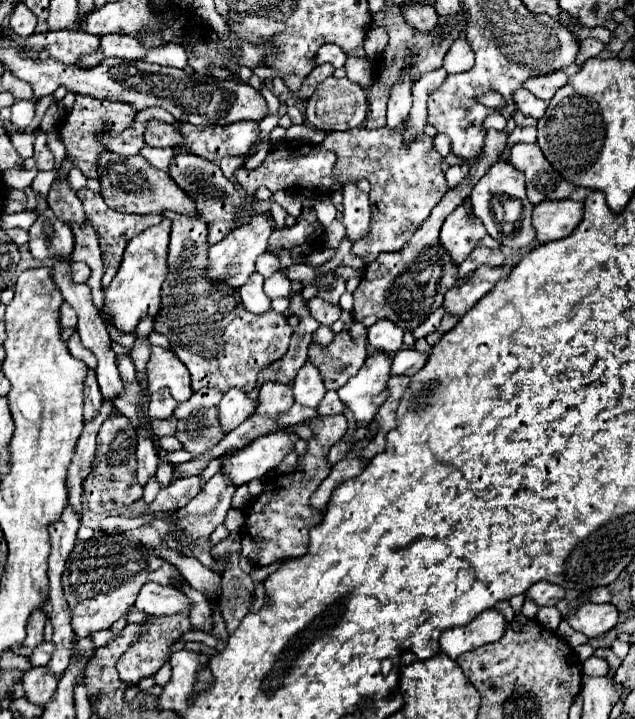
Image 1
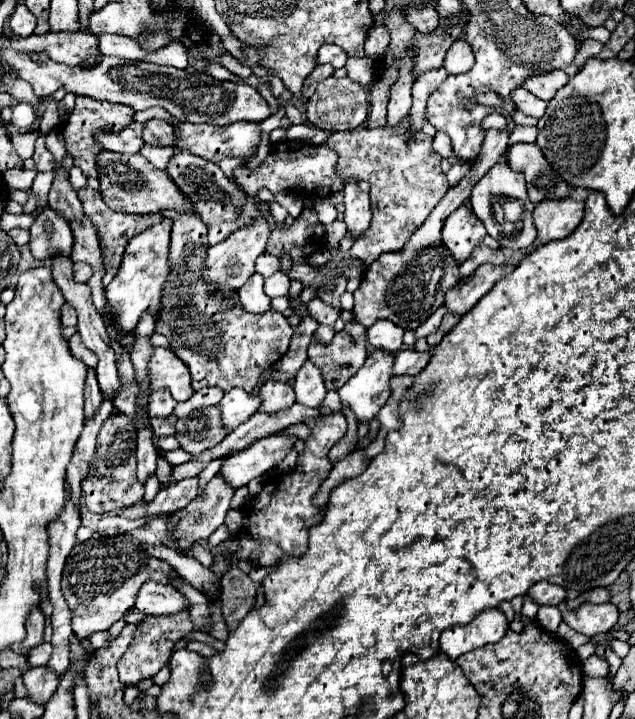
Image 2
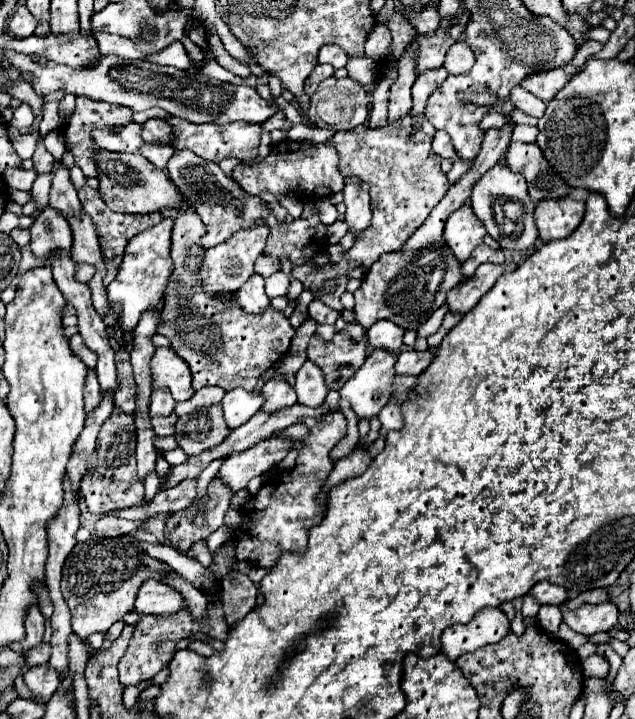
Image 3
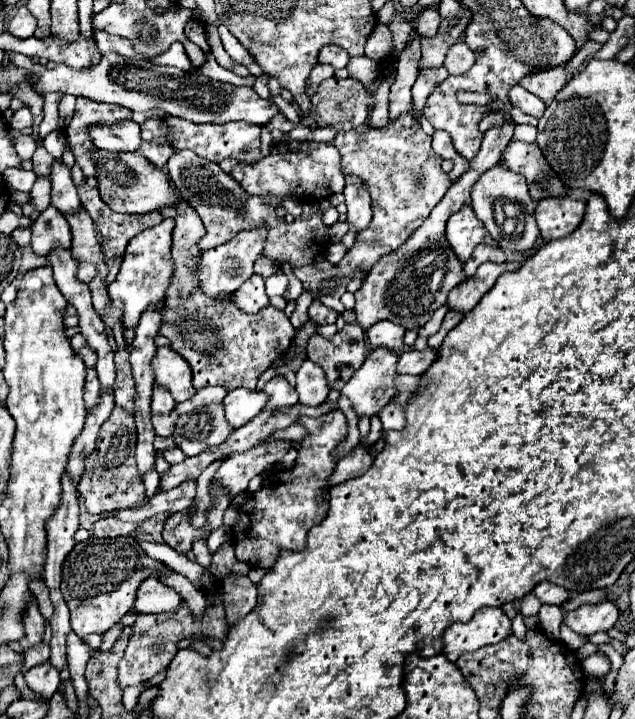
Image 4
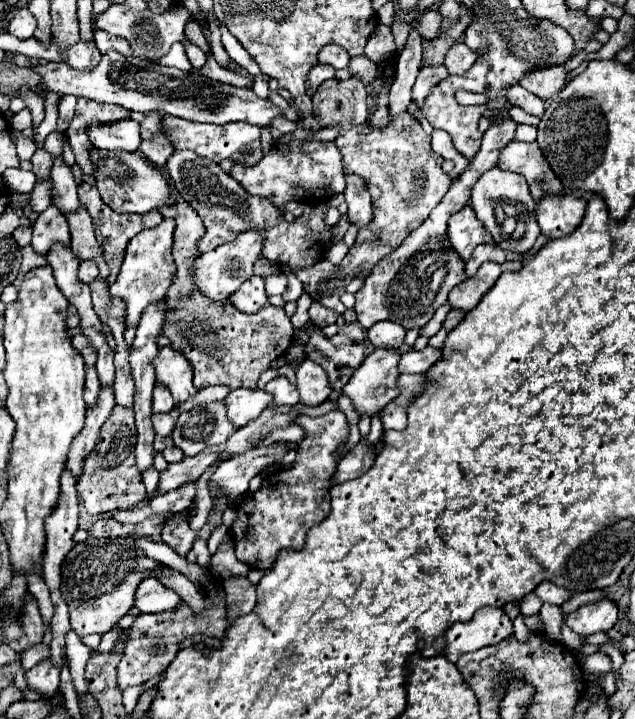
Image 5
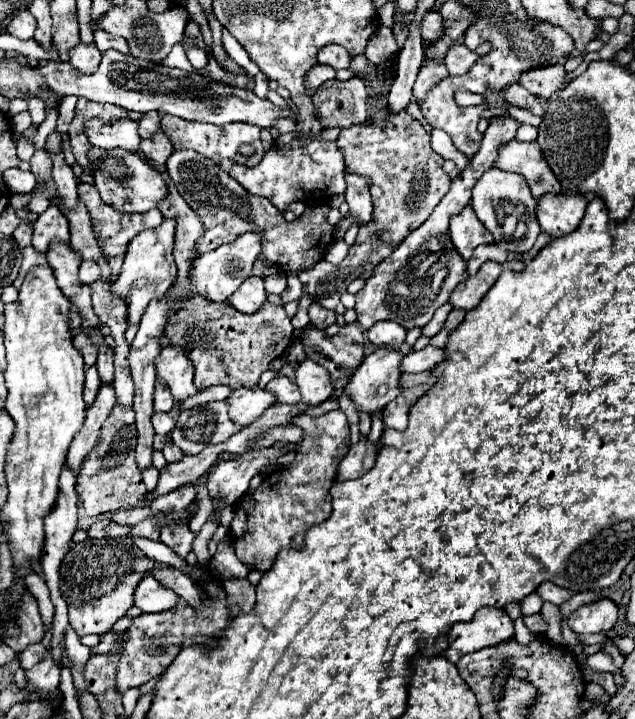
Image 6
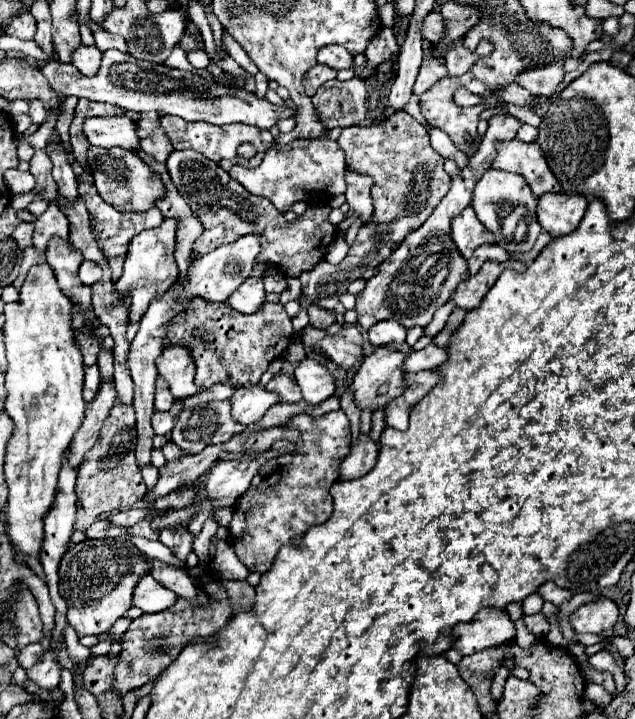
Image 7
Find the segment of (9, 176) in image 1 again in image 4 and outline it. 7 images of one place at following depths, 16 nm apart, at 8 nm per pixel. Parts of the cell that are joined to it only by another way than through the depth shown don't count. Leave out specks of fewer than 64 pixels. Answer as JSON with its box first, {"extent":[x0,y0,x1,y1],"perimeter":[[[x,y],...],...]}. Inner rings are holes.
{"extent":[4,168,37,192],"perimeter":[[[8,168],[4,172],[6,186],[12,190],[22,190],[22,192],[30,192],[36,178],[37,176],[32,170],[22,170],[22,168]]]}

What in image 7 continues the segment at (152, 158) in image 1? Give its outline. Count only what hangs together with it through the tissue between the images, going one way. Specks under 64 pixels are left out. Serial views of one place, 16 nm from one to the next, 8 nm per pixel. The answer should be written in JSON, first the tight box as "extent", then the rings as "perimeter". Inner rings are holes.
{"extent":[140,128,172,164],"perimeter":[[[158,128],[158,130],[154,130],[152,132],[152,136],[150,138],[146,138],[146,140],[142,140],[140,142],[140,150],[142,152],[146,152],[148,156],[152,156],[156,162],[160,162],[160,164],[164,164],[166,162],[166,158],[172,154],[172,144],[170,144],[170,140],[168,140],[168,136],[164,134],[164,130],[162,128]]]}

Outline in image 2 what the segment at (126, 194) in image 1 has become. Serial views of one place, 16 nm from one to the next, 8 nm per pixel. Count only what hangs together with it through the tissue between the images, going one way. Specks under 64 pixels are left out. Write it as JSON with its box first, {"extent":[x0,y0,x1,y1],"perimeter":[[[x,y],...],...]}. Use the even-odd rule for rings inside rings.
{"extent":[98,150,194,214],"perimeter":[[[104,150],[98,160],[100,168],[100,194],[108,208],[128,214],[156,214],[164,210],[176,210],[180,214],[194,214],[194,202],[174,184],[168,172],[152,168],[144,156],[116,156],[116,152]]]}

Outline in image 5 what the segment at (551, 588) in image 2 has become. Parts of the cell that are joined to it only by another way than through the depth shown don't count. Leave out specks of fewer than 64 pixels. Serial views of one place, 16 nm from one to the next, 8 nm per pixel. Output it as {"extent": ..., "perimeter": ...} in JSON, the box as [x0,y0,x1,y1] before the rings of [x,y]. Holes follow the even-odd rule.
{"extent":[534,582,570,606],"perimeter":[[[542,582],[538,584],[538,588],[534,590],[534,594],[542,600],[542,602],[548,602],[548,604],[556,604],[560,606],[562,602],[566,602],[570,598],[570,592],[566,588],[560,588],[552,582]]]}

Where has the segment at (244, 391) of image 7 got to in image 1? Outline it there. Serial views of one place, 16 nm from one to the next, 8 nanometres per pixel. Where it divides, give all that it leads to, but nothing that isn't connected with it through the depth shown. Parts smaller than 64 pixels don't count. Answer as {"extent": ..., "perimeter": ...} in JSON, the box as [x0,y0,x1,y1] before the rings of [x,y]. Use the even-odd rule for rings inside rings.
{"extent":[218,388,258,432],"perimeter":[[[232,388],[228,390],[220,404],[218,404],[218,420],[220,420],[220,428],[224,432],[230,432],[232,428],[240,426],[250,414],[254,414],[258,400],[252,400],[246,396],[246,392]]]}

